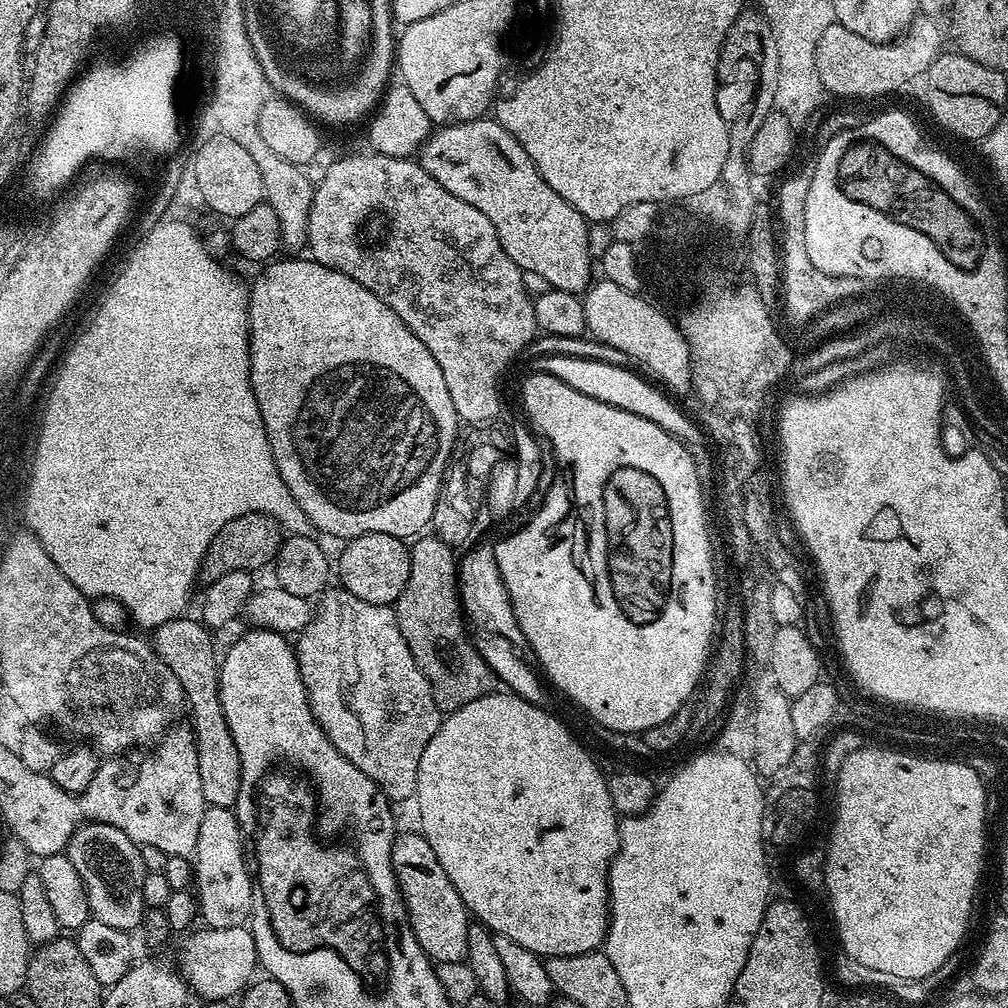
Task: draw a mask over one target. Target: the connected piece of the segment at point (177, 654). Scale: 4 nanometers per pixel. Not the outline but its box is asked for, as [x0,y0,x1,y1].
[151,615,232,740]

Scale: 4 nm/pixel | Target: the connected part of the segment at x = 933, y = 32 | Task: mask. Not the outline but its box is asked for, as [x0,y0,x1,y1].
[819,14,944,100]

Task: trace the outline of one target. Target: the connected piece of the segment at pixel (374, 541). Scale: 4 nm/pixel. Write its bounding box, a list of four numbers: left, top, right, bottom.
[339,532,412,605]

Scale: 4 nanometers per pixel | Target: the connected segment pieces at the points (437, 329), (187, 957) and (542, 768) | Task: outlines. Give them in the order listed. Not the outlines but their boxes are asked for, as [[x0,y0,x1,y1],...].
[[307,155,538,419],[178,927,258,1001],[414,690,620,958]]

